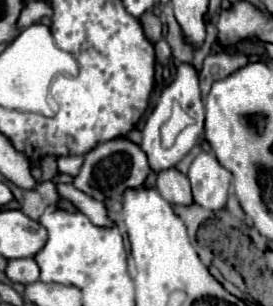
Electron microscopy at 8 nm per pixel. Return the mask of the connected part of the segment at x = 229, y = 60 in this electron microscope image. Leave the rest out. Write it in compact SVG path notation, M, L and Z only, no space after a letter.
M217 53L217 55L209 55L203 61L201 73L199 73L199 85L201 85L201 95L207 95L211 85L217 79L225 79L227 75L239 71L241 67L245 67L249 63L247 55L243 53Z

